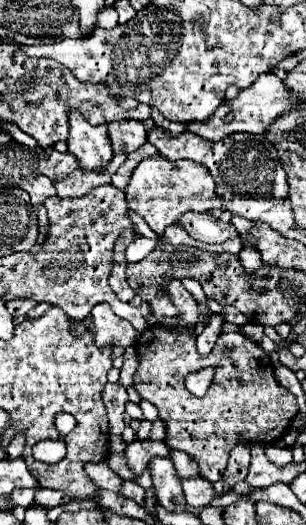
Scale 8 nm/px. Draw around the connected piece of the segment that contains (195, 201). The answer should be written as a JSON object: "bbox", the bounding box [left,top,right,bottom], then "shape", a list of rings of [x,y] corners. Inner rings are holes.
{"bbox":[125,155,223,235],"shape":[[[153,155],[149,159],[143,159],[133,175],[131,181],[125,189],[125,197],[129,203],[129,209],[139,213],[147,225],[157,233],[163,235],[165,227],[173,225],[179,215],[187,211],[211,211],[211,209],[221,209],[223,203],[215,195],[215,185],[211,173],[207,173],[207,167],[195,163],[195,161],[169,161],[161,155]]]}

